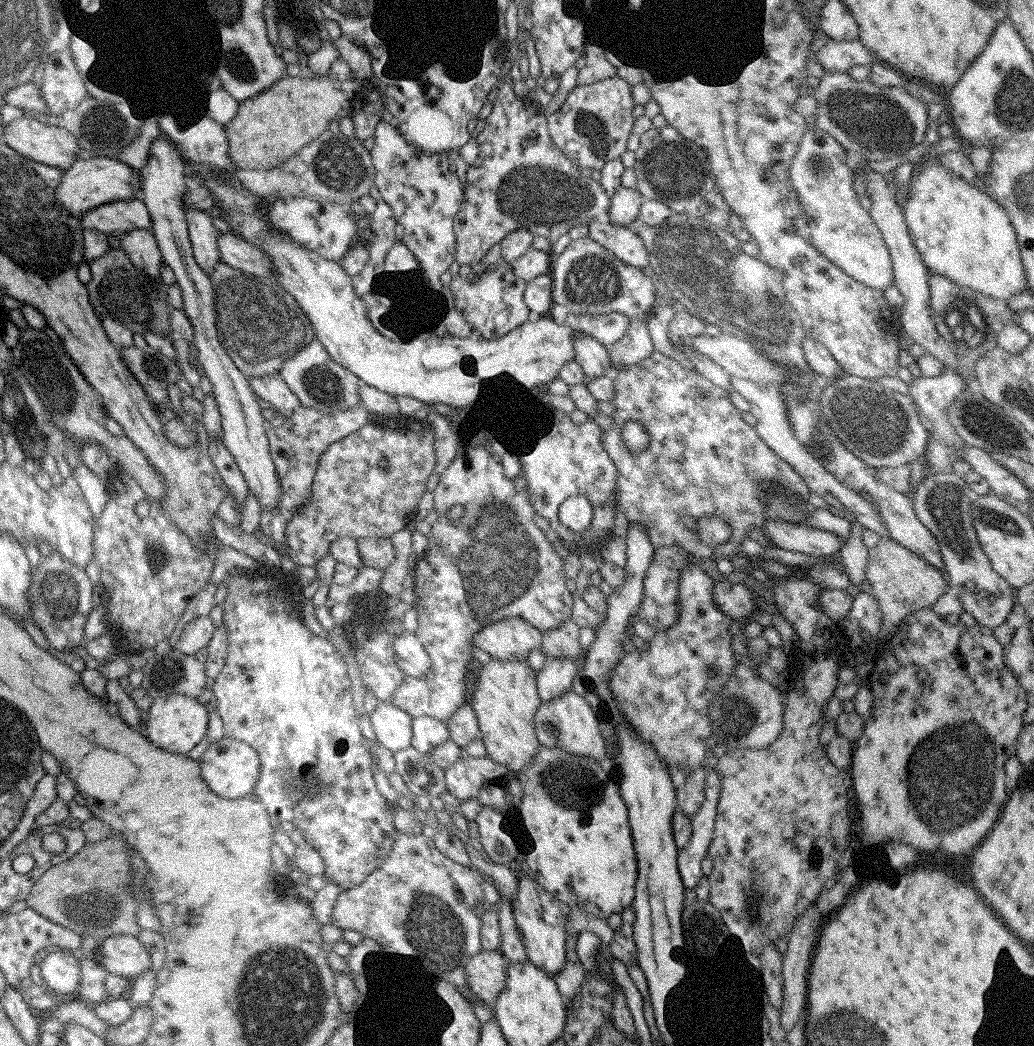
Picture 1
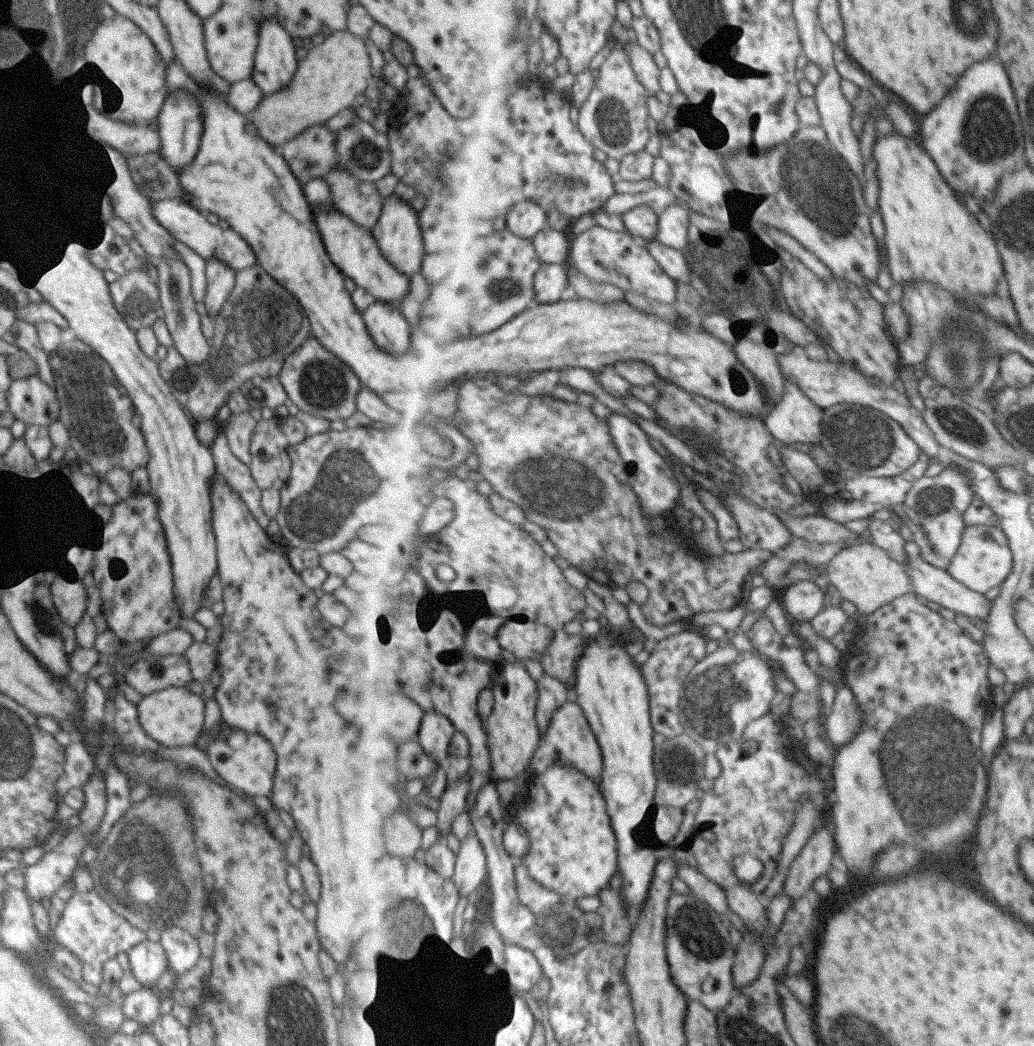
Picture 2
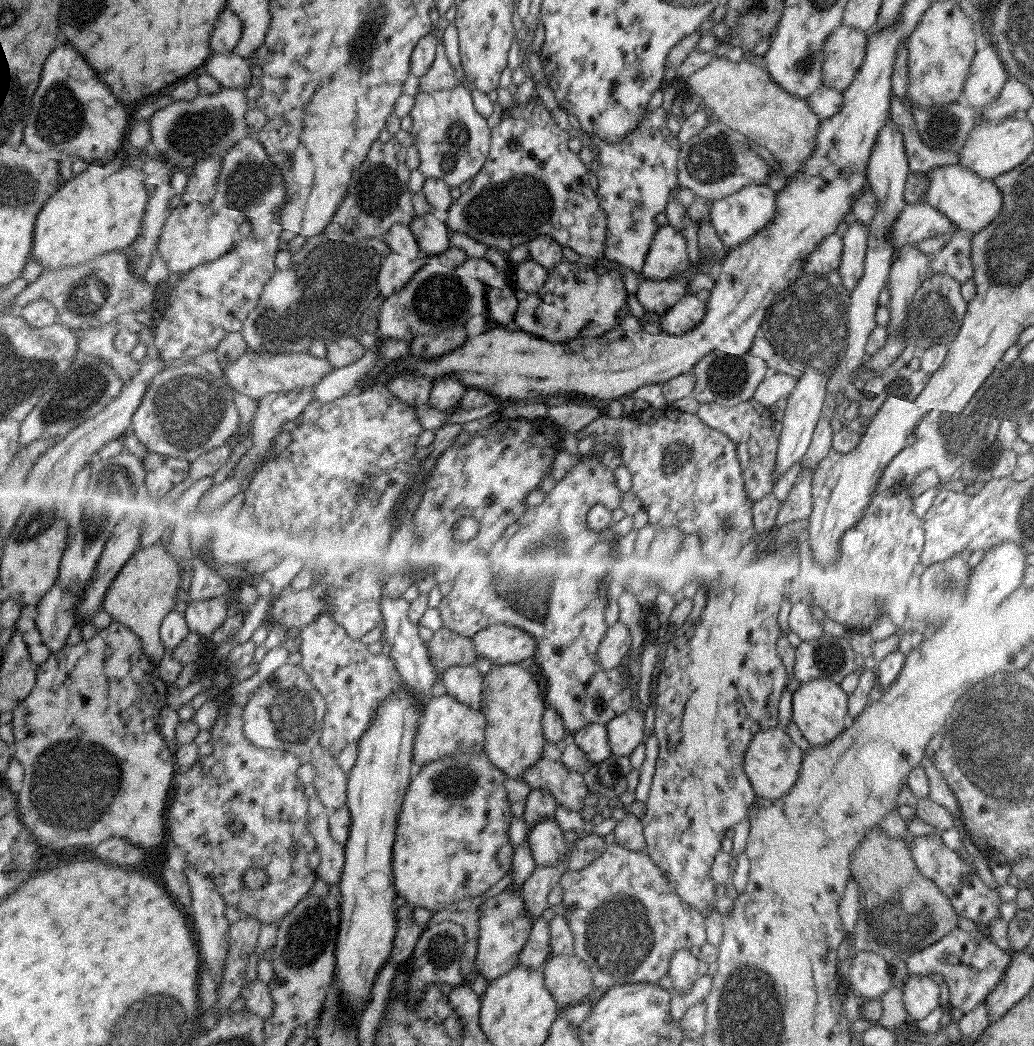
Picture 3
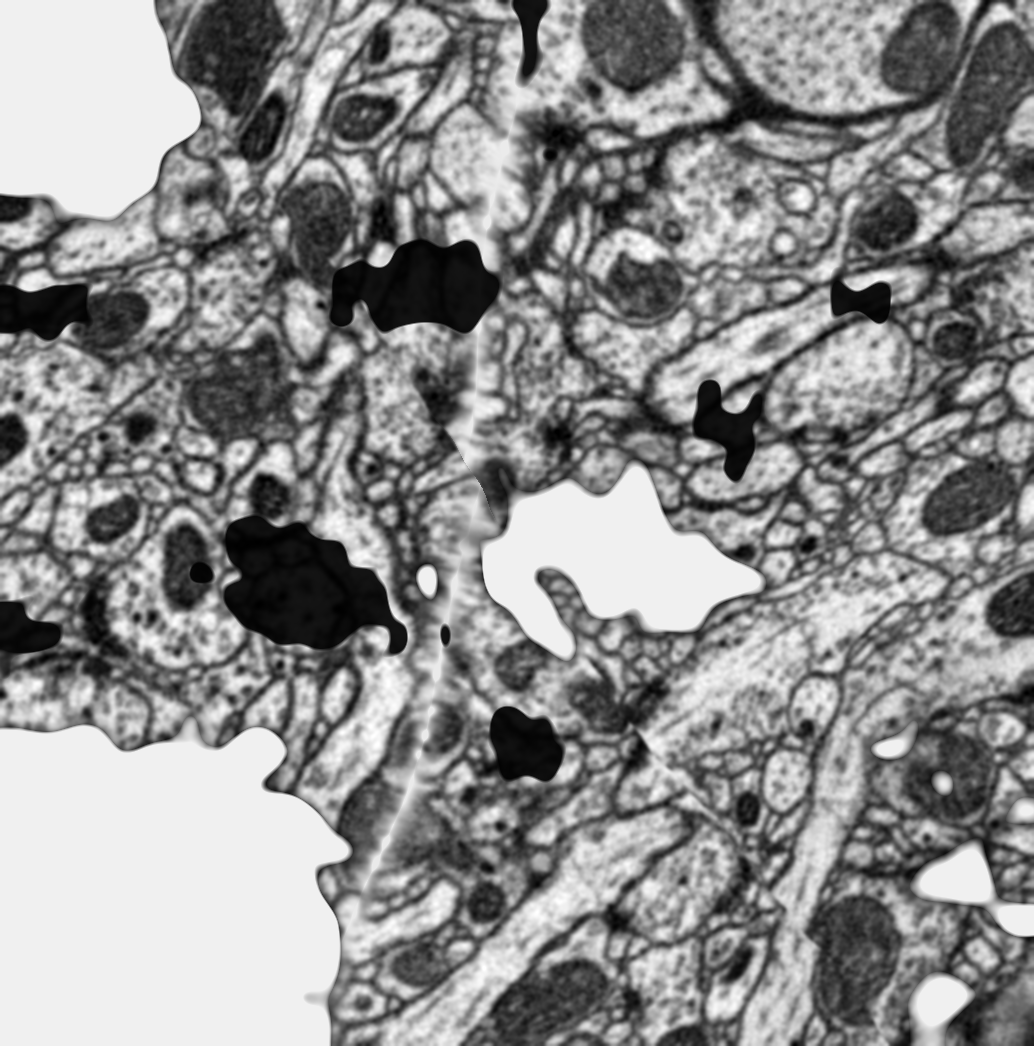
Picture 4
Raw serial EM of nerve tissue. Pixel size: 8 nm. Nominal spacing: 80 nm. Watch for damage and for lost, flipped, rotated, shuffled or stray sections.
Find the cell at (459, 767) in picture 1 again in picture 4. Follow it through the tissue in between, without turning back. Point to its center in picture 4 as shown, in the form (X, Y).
(823, 496)

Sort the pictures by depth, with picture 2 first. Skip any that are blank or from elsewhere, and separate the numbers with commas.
2, 4, 3, 1

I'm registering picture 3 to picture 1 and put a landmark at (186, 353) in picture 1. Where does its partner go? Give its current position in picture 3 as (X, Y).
(877, 369)

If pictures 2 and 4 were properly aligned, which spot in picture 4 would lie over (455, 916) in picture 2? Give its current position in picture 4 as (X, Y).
(942, 455)

